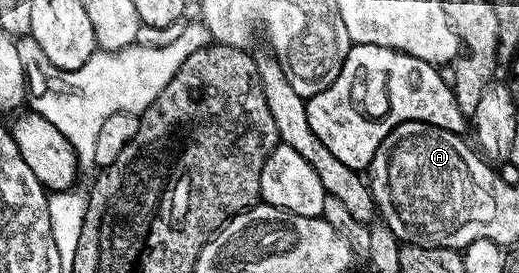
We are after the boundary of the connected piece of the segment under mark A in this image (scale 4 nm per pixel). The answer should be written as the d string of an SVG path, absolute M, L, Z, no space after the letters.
M406 121L393 127L377 147L369 166L371 197L403 245L462 251L477 239L493 241L496 218L503 215L496 196L500 178L463 139L424 121Z

